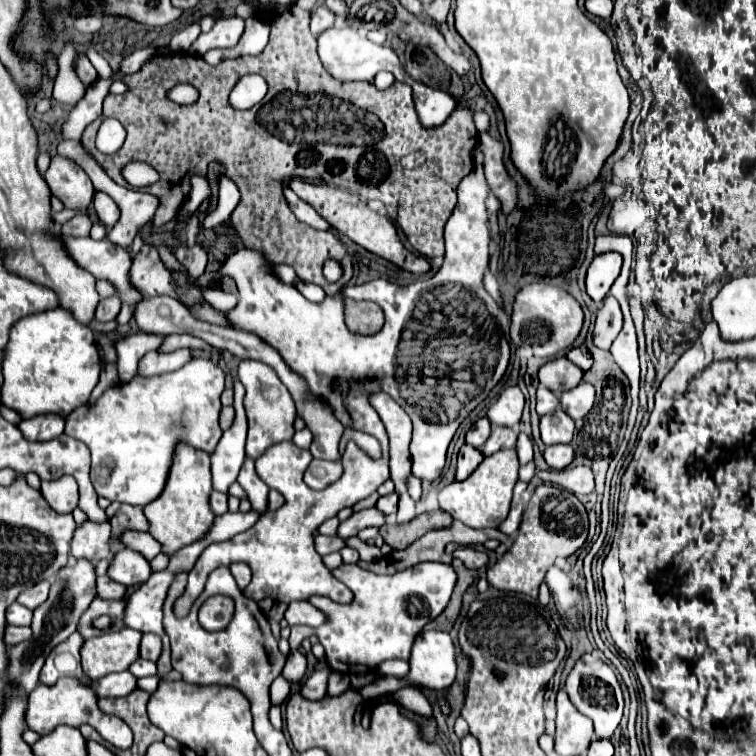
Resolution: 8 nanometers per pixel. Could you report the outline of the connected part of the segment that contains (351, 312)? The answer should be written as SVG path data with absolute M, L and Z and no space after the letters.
M345 300L345 323L351 332L375 334L383 322L383 310L375 302Z

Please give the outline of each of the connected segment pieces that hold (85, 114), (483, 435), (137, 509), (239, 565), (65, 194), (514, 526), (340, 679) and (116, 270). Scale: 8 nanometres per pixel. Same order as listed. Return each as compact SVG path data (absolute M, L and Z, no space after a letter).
M99 78L91 88L87 88L85 96L73 106L67 122L63 124L63 140L79 140L83 130L101 116L101 104L107 96L111 80Z
M485 416L485 418L479 418L473 426L471 426L471 430L467 432L467 444L471 444L471 446L475 446L475 448L481 448L485 442L487 442L487 438L489 438L489 428L491 428L491 422L489 422L489 418Z
M111 502L111 506L107 508L107 516L109 516L109 522L111 522L111 526L113 526L113 536L111 536L111 540L109 540L113 552L125 548L125 546L117 540L119 532L123 532L123 530L149 530L149 520L145 518L141 506Z
M233 562L229 568L231 568L231 574L235 576L239 588L243 590L251 582L251 570L249 570L249 566L243 564L243 562Z
M55 156L45 174L45 182L65 208L79 210L87 208L93 202L95 188L89 176L85 174L85 170L81 170L81 166L77 166L69 158Z
M517 482L515 490L513 490L513 500L511 500L511 510L509 516L505 518L505 522L501 522L499 530L507 536L513 536L519 530L521 524L521 516L523 516L523 502L521 502L521 492L527 488L525 482Z
M333 671L328 680L327 695L336 696L350 688L349 674Z
M59 234L59 238L61 238L61 242L65 242L65 246L67 246L67 250L69 250L69 256L73 258L73 262L77 262L77 266L85 268L85 270L91 272L95 278L109 280L111 284L117 286L119 298L121 298L123 306L121 306L121 312L119 312L119 316L117 316L115 320L117 320L117 326L123 328L123 326L133 318L133 308L135 308L135 304L143 298L143 296L129 284L131 254L129 254L125 248L113 246L107 238L103 238L103 240L99 240L99 242L93 240L93 238L89 238L89 236L85 236L85 238L69 238L69 236L65 236L65 234Z

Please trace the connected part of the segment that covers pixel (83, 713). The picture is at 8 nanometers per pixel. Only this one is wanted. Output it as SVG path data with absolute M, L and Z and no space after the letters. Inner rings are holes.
M61 678L57 680L51 688L45 684L39 684L31 694L29 694L29 702L27 702L27 712L25 712L25 724L29 730L37 732L39 736L45 736L49 732L53 732L53 728L57 728L59 724L67 724L73 728L79 728L81 724L91 724L93 728L97 728L97 732L111 742L117 748L129 748L133 742L133 734L129 730L129 726L115 716L107 716L97 708L97 696L93 694L91 688L79 684L73 678Z

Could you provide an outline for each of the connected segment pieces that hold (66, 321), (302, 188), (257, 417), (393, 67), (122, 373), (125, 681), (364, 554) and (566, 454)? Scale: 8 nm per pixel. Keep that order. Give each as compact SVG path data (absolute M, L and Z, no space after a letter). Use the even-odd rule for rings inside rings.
M53 308L41 314L29 314L21 318L17 326L13 326L13 330L9 332L9 342L3 348L5 382L1 386L1 404L19 412L23 420L39 414L61 414L65 418L75 408L83 406L89 400L91 390L99 382L99 372L101 372L101 358L91 328L77 322L65 308Z
M293 178L289 180L287 184L301 200L305 200L307 204L311 204L337 232L345 234L349 240L353 240L355 244L359 244L361 248L373 252L375 256L381 256L389 262L393 262L395 266L407 270L407 272L413 272L413 274L425 274L429 270L429 262L419 256L419 254L413 254L409 252L399 236L397 236L397 230L393 226L393 222L385 216L381 216L379 212L373 212L369 210L369 206L365 202L361 202L357 196L341 190L341 188L331 188L327 184L309 184L309 182L303 182L299 178Z
M243 360L239 364L239 380L245 386L245 412L247 412L247 420L249 420L249 434L247 434L247 458L257 460L269 446L291 440L293 438L293 420L297 418L297 410L295 410L295 402L289 394L289 390L283 386L283 382L277 378L277 372L257 360ZM275 388L281 390L281 394L273 400L269 400L265 396L265 390Z
M333 26L333 28L323 30L317 36L317 52L319 52L319 58L321 58L323 66L327 68L327 72L339 80L367 80L367 82L371 82L373 76L381 70L395 74L395 78L401 82L407 80L407 74L399 62L399 56L395 54L395 50L391 46L375 44L369 38L361 36L351 26L345 26L345 28Z
M131 334L131 336L123 336L117 338L115 350L117 350L117 366L119 366L119 378L121 382L131 380L137 374L137 362L151 350L157 350L161 346L165 336L159 334Z
M131 672L113 674L113 678L101 678L101 682L93 682L93 690L97 690L99 698L107 696L127 696L137 688L137 678Z
M355 536L355 538L345 540L345 544L347 544L347 546L351 546L351 548L355 548L355 550L359 552L360 559L363 561L370 562L383 557L377 546L365 544L365 542L361 542L357 536Z
M555 444L555 446L547 446L545 452L545 462L553 468L553 470L563 470L573 462L573 448L569 444Z

